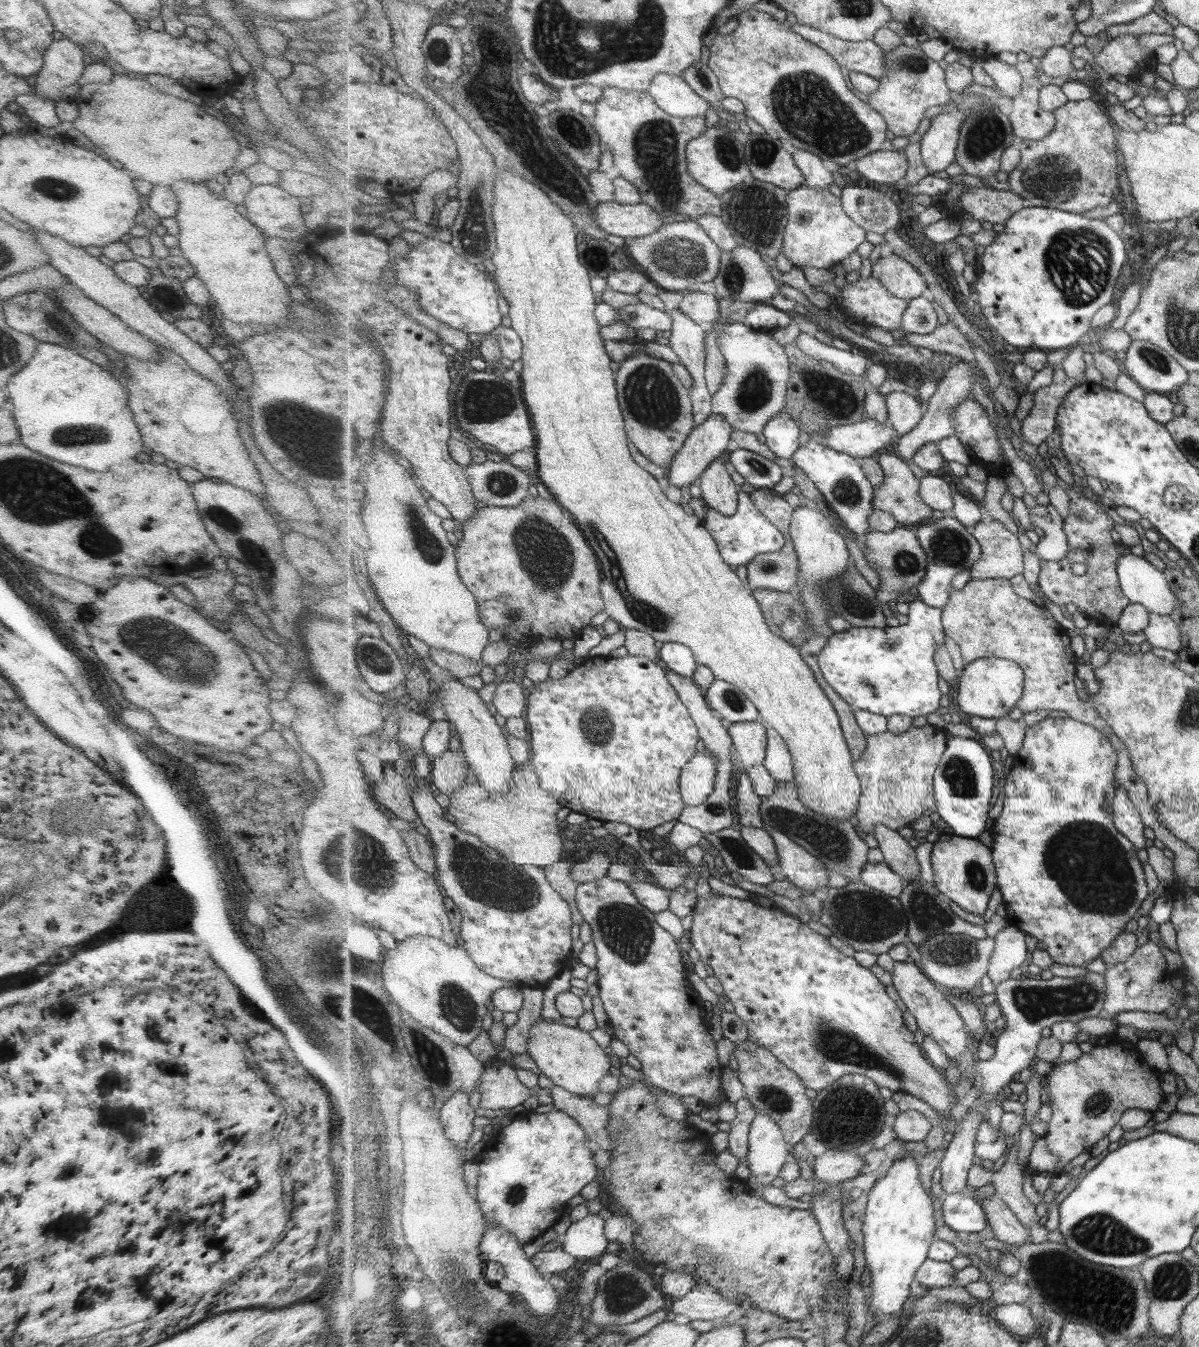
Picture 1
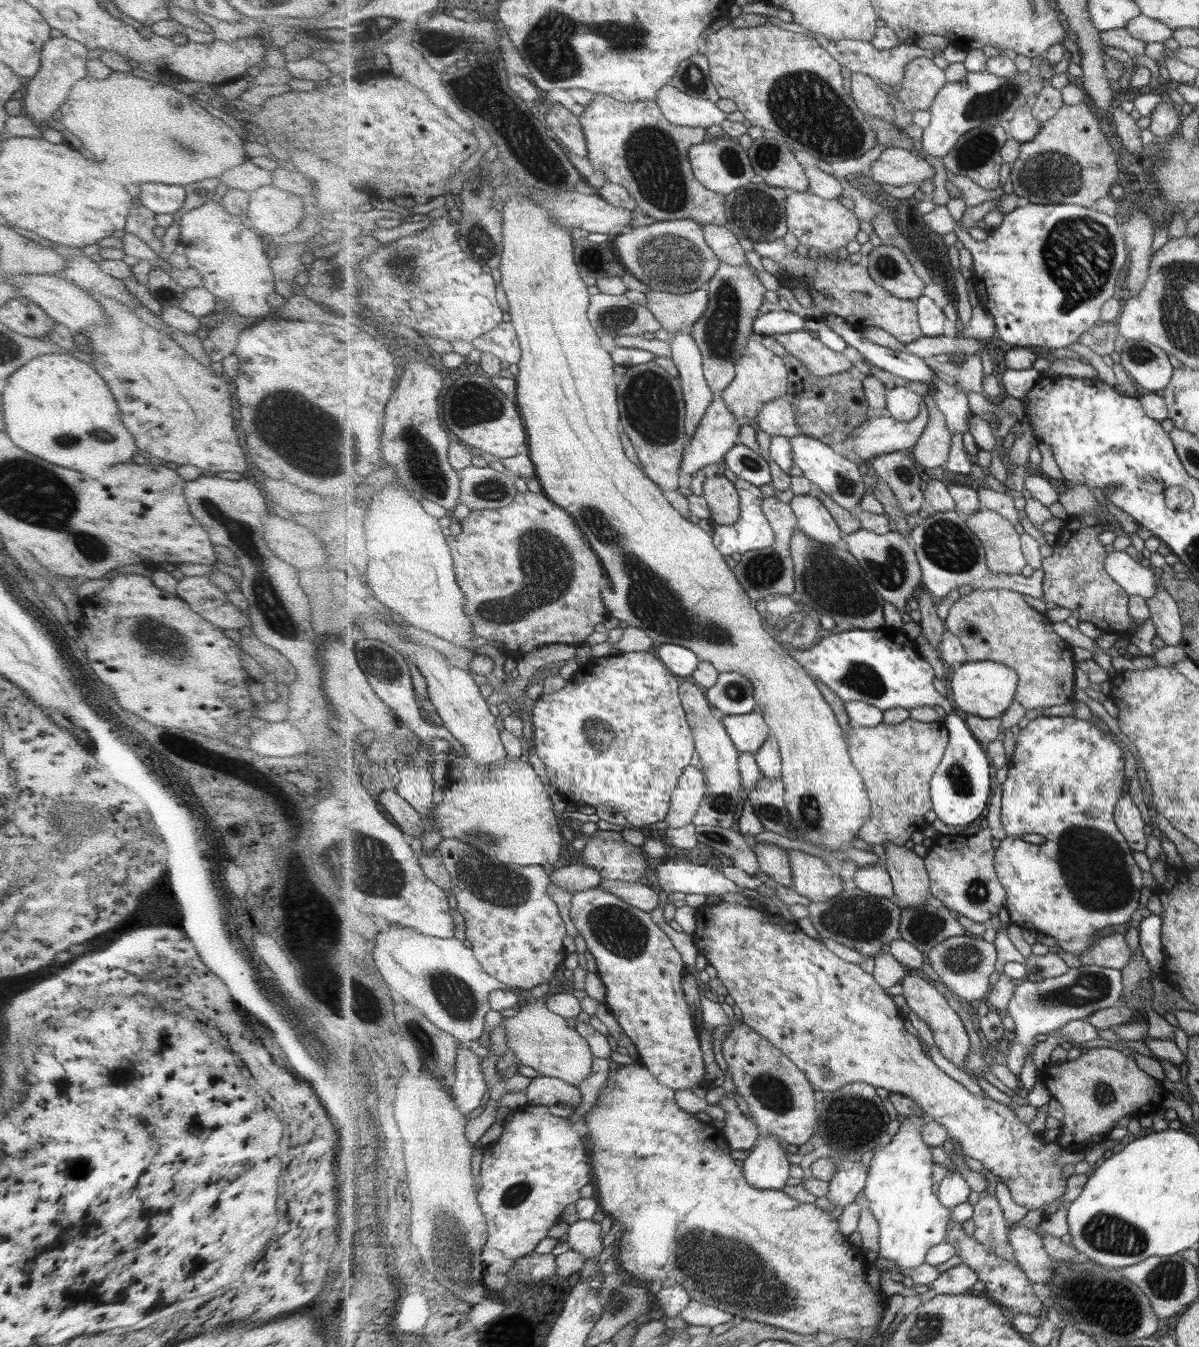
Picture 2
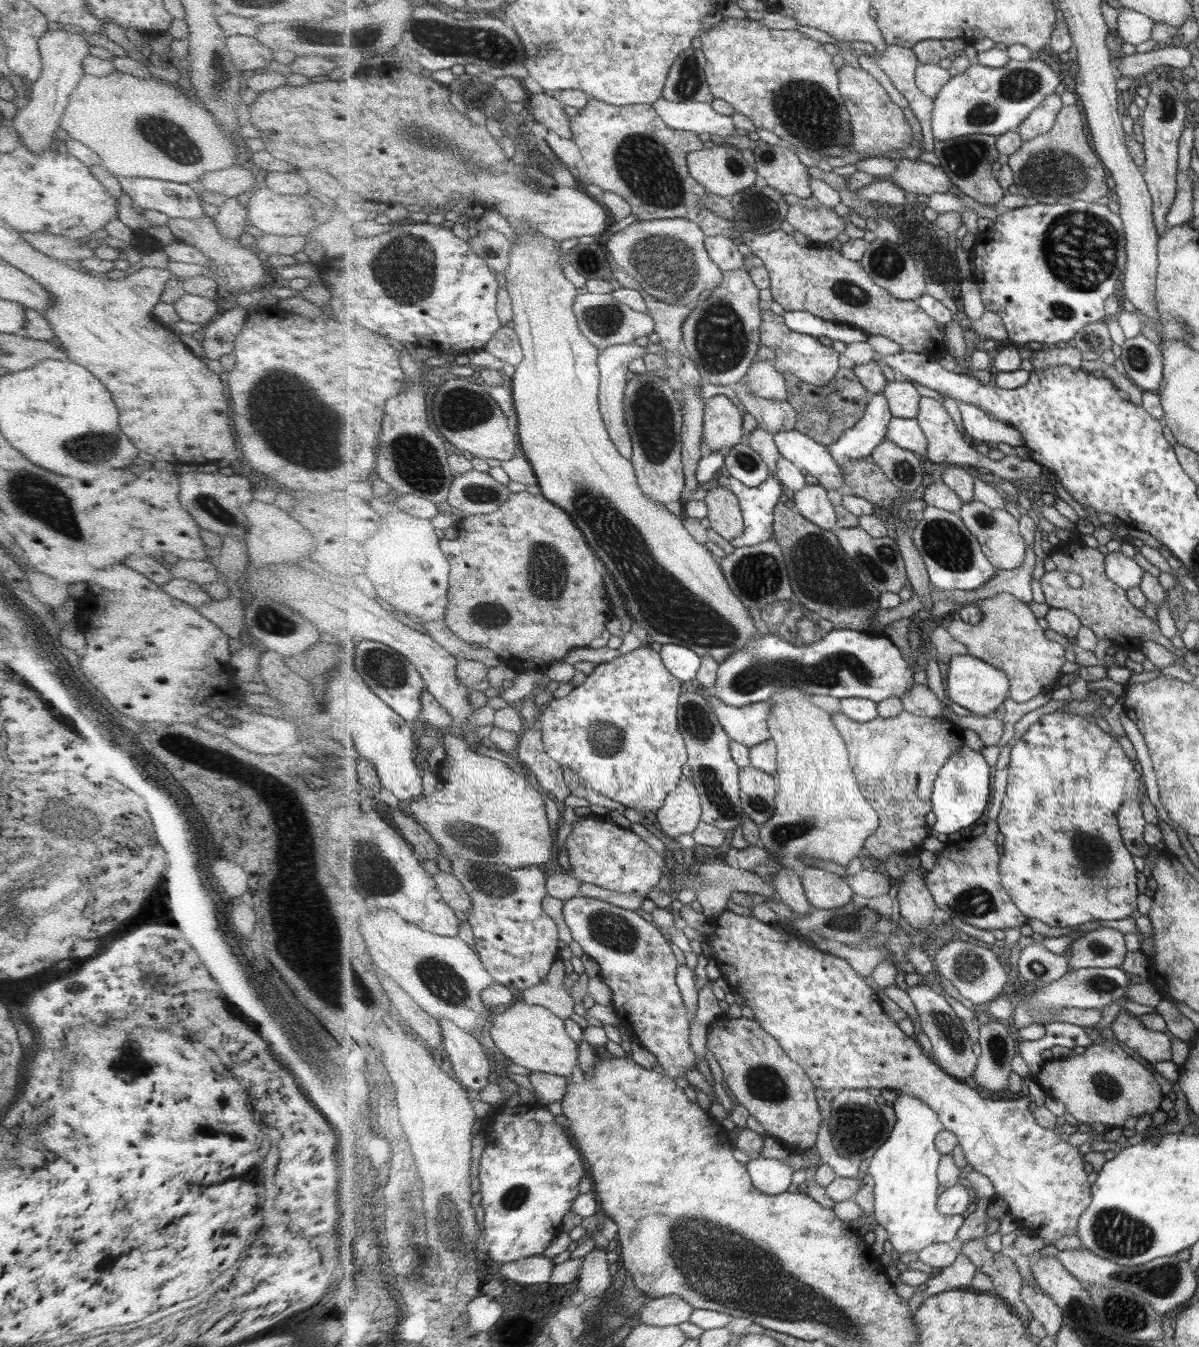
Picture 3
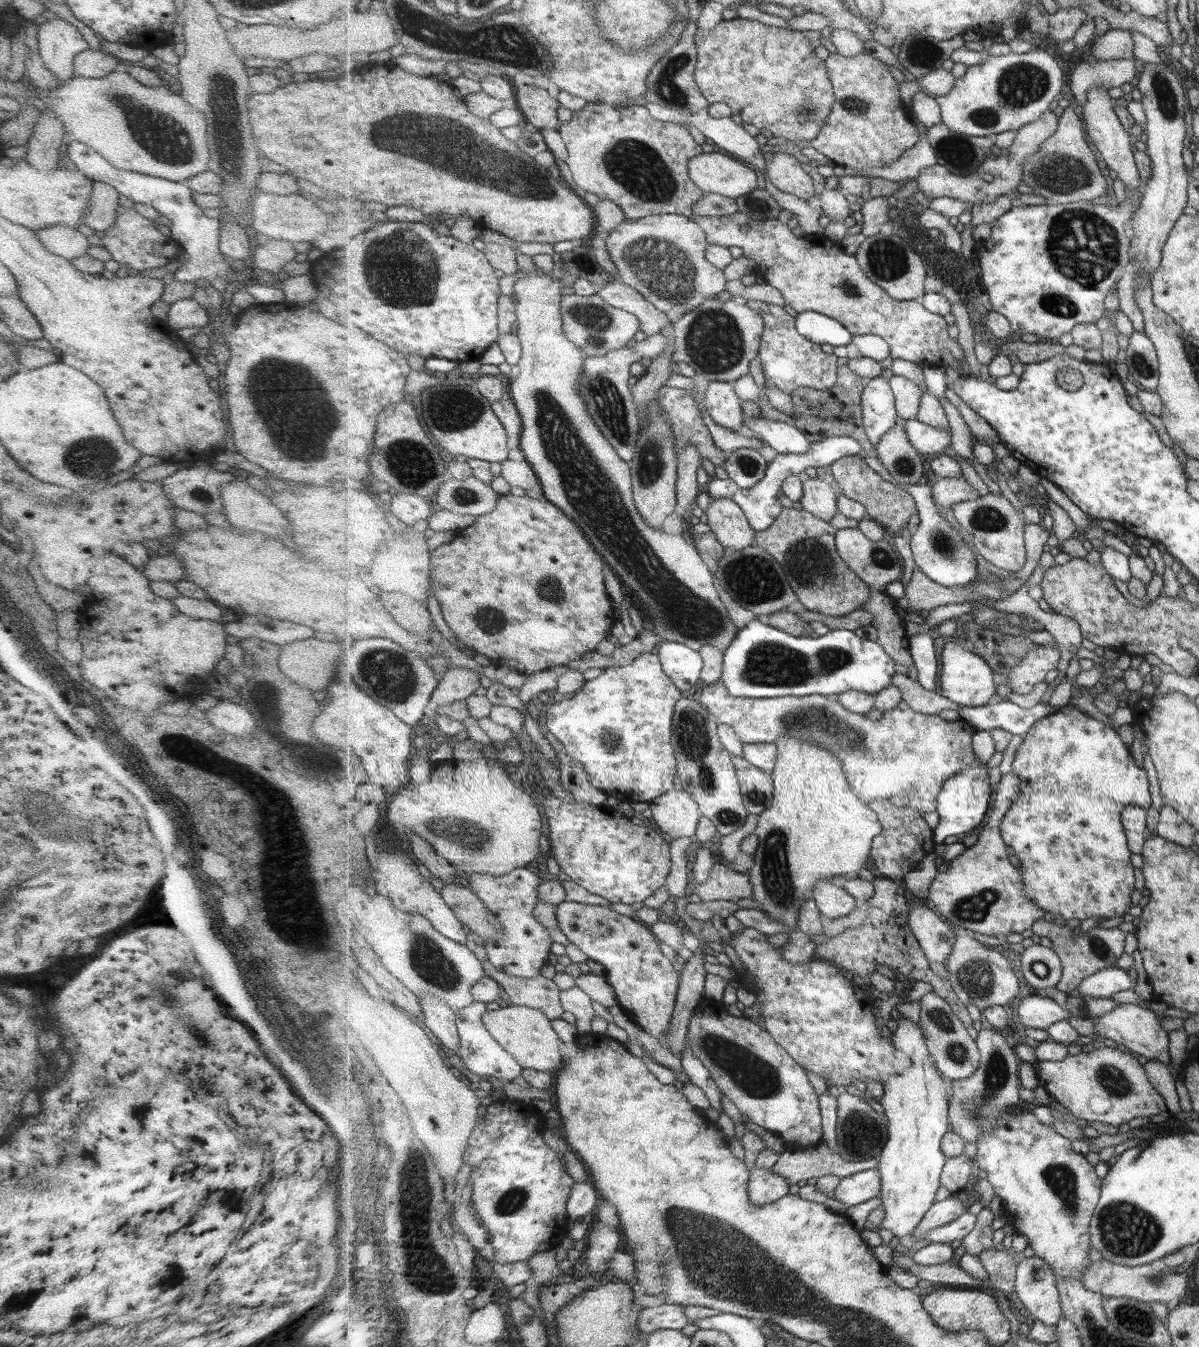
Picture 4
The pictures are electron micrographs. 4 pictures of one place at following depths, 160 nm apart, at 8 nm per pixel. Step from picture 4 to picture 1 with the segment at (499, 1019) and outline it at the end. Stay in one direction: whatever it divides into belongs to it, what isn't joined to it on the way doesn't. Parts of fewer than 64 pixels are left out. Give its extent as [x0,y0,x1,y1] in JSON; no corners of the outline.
[527,1017,616,1098]

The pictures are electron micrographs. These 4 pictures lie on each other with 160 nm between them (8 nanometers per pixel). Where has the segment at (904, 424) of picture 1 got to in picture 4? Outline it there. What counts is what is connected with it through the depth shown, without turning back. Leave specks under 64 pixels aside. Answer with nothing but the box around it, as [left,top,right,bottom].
[890,374,924,420]

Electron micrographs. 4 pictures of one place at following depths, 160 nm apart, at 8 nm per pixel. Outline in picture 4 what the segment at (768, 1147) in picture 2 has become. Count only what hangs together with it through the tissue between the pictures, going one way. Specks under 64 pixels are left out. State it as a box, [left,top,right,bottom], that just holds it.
[750,1168,790,1206]

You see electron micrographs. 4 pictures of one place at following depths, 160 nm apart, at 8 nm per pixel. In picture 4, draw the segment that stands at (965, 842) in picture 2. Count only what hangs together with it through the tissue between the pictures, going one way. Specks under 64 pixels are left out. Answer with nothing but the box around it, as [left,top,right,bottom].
[930,771,1045,937]

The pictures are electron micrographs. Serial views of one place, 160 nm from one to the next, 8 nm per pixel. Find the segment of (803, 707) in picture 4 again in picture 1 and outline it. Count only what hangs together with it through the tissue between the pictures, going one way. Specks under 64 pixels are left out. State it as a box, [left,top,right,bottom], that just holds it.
[728,719,948,834]

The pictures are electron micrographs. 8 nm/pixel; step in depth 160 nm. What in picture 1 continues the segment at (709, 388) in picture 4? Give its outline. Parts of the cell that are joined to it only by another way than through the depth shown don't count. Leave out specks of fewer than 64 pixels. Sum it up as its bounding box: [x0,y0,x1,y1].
[668,413,734,488]

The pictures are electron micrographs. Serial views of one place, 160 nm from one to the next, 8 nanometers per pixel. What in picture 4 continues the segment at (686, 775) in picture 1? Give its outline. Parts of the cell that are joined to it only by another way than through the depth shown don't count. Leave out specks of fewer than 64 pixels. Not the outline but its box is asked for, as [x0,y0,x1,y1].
[649,786,702,839]

